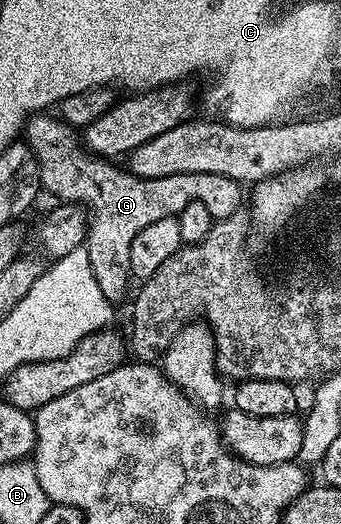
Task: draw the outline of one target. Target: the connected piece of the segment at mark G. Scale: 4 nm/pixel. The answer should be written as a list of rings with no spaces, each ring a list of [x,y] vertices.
[[[31,113],[25,119],[24,140],[36,156],[42,190],[55,194],[59,203],[77,204],[88,211],[84,245],[90,261],[90,276],[97,293],[99,290],[110,302],[120,301],[126,294],[126,285],[132,282],[132,240],[148,224],[175,217],[193,202],[205,204],[216,220],[232,218],[237,210],[243,209],[243,183],[208,172],[137,178],[129,169],[122,167],[121,170],[113,161],[91,154],[79,131],[61,117],[38,113]]]

